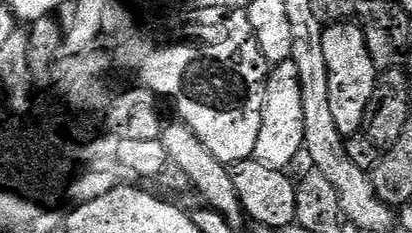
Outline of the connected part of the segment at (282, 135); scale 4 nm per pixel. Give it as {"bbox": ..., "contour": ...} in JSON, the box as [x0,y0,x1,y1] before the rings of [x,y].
{"bbox":[253,60,305,171],"contour":[[[294,60],[278,63],[268,73],[265,108],[261,116],[261,132],[257,136],[257,148],[253,157],[274,170],[286,171],[287,165],[298,154],[304,153],[305,108],[302,104],[302,92],[303,85]]]}

